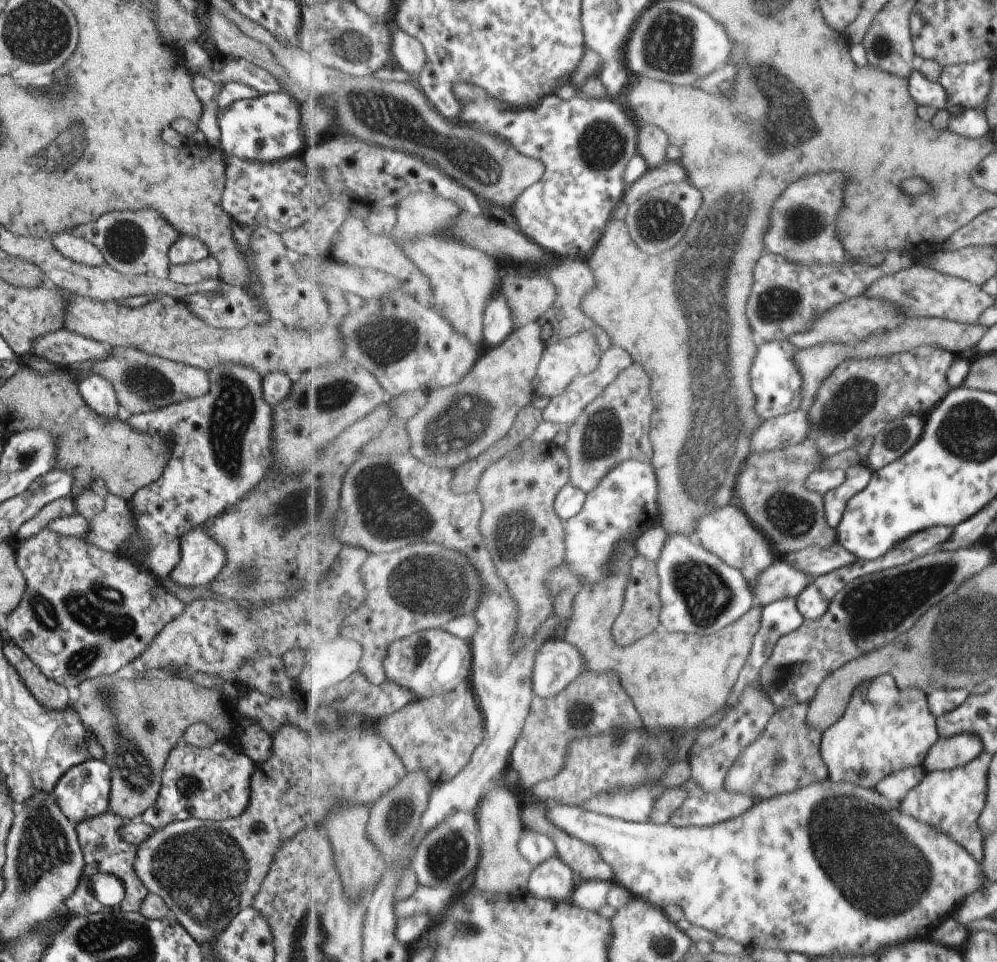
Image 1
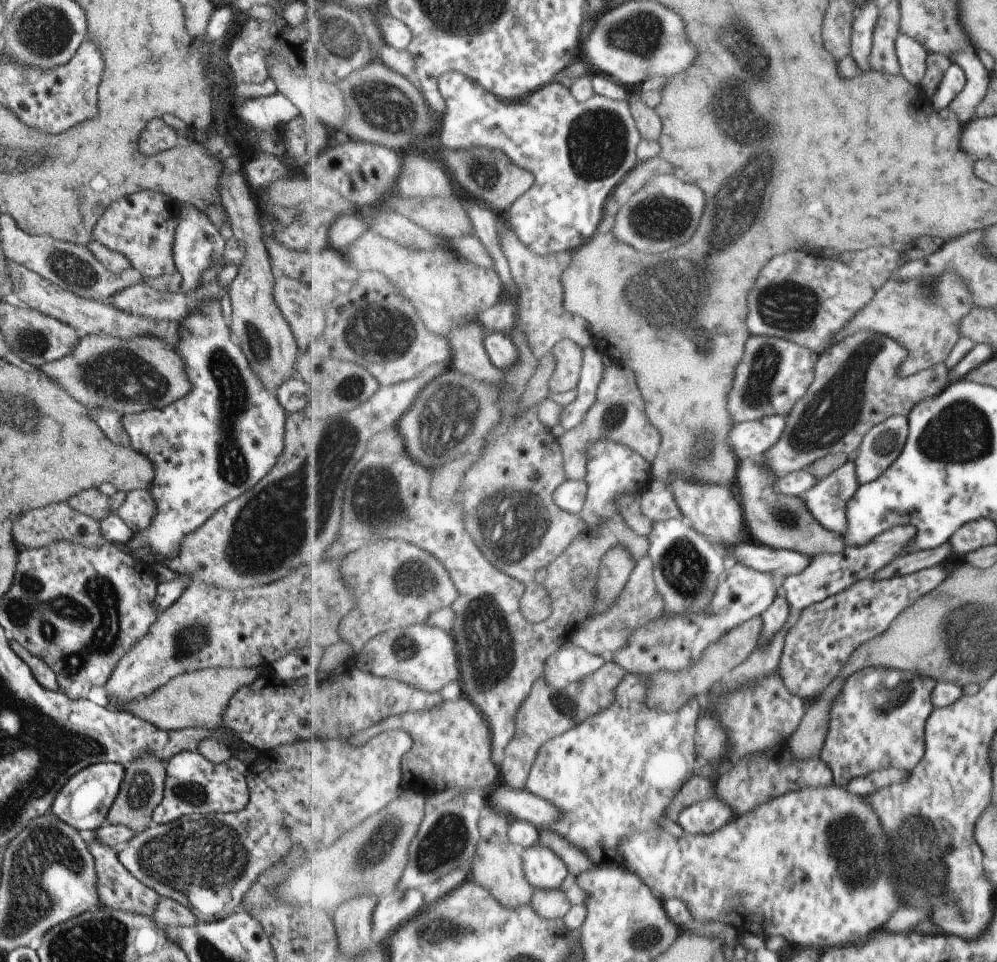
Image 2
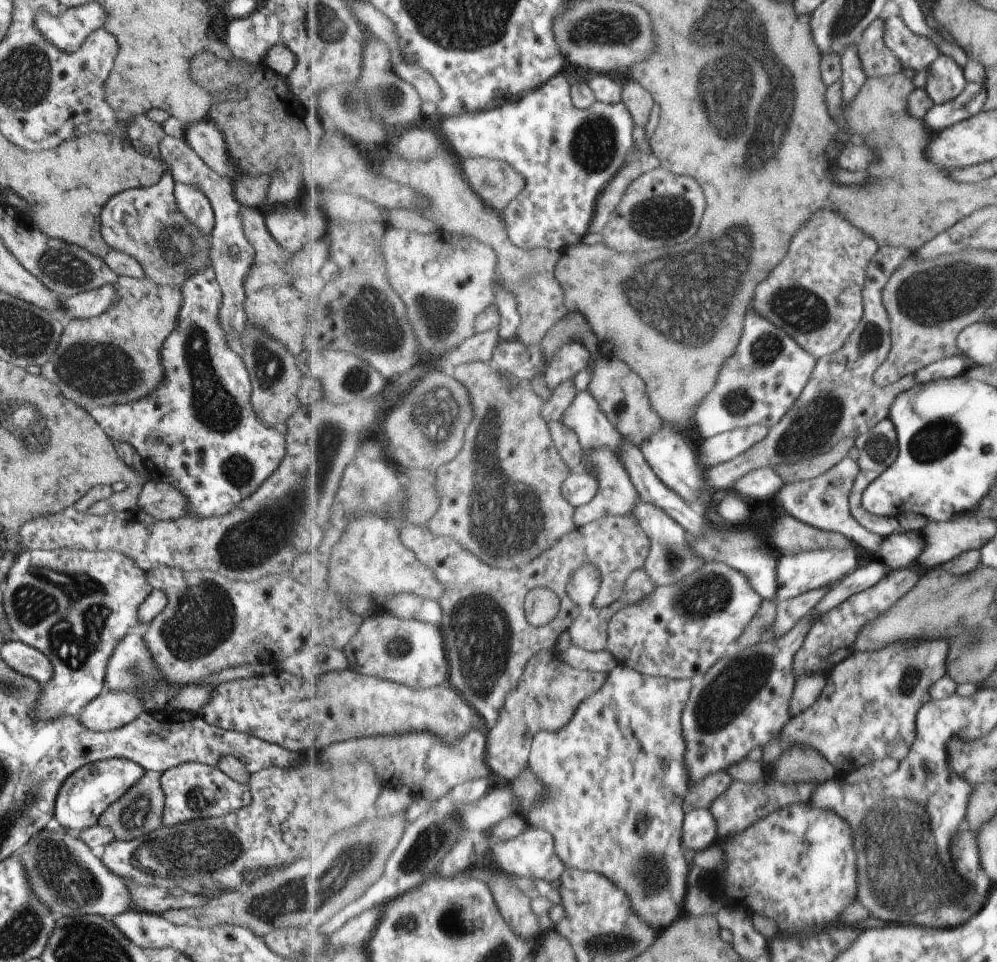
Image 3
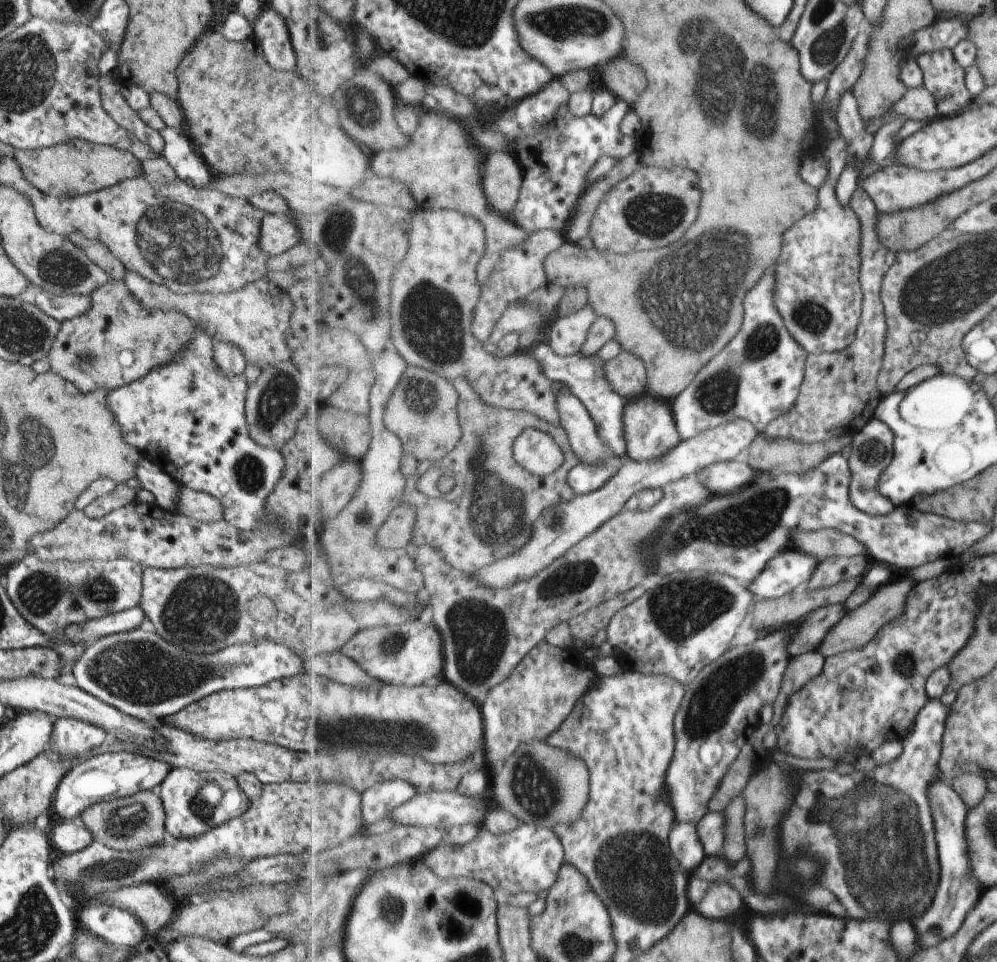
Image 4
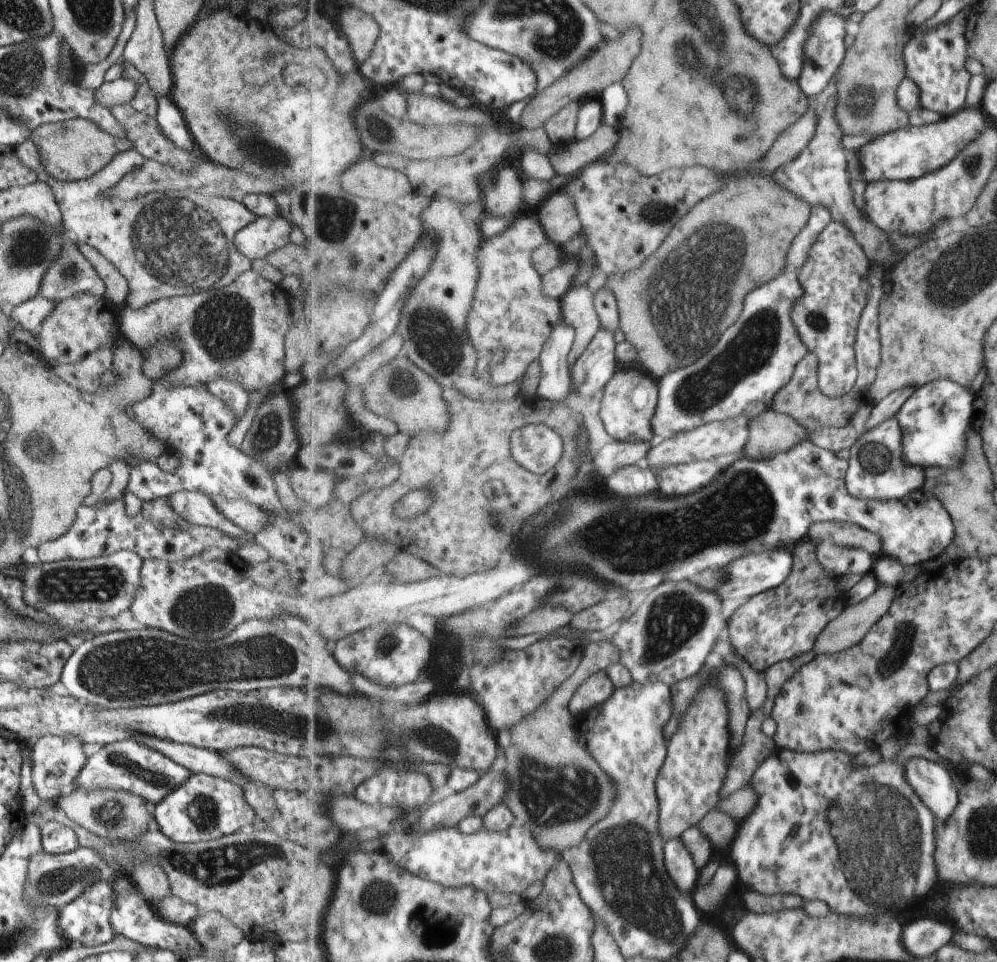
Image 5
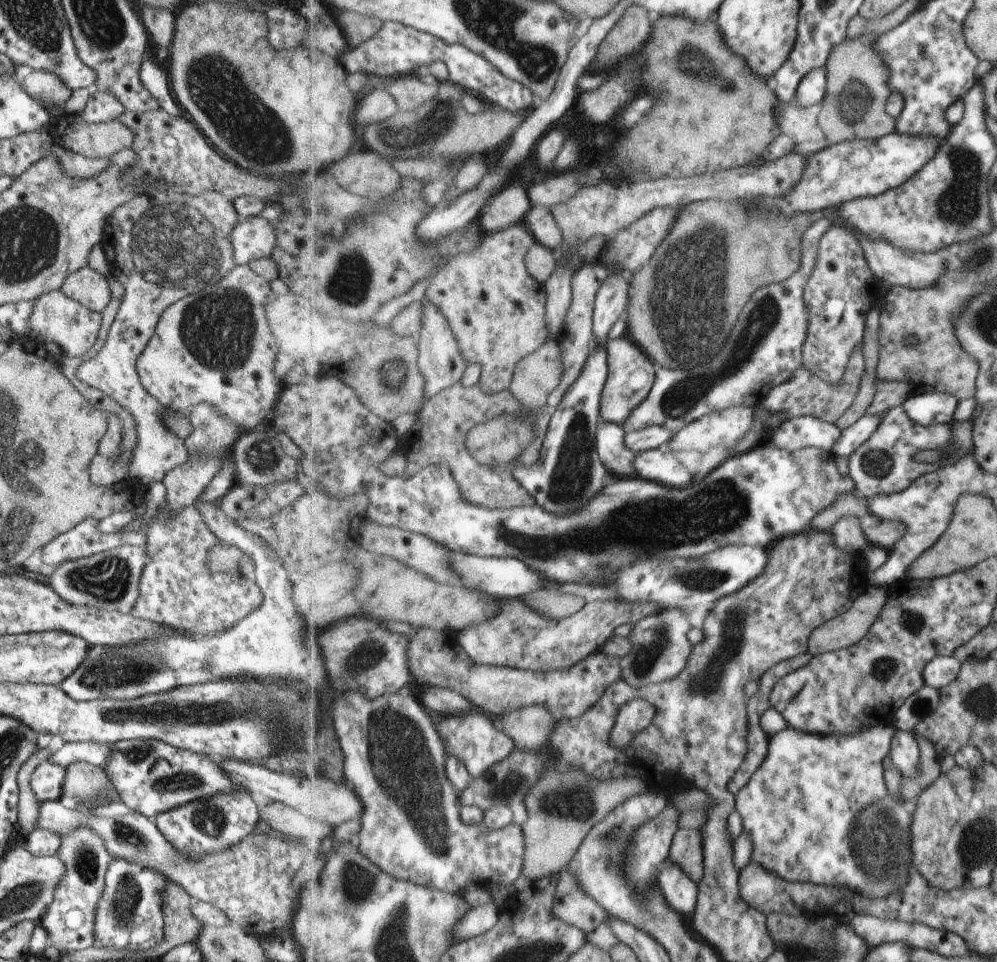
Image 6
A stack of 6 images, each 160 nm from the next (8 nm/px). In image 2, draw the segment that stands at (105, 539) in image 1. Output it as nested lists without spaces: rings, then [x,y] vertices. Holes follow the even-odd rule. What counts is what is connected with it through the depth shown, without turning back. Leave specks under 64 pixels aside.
[[[135,489],[125,495],[117,513],[134,534],[150,525],[156,513],[156,504],[148,489]]]

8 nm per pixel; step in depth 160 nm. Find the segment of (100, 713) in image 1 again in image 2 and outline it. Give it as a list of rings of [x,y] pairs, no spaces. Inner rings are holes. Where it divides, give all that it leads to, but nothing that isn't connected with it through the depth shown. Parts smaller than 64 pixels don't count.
[[[227,667],[191,671],[190,673],[183,673],[170,678],[164,685],[157,687],[149,696],[146,696],[145,699],[137,699],[133,703],[116,705],[115,707],[107,699],[107,706],[115,708],[115,710],[130,712],[164,731],[184,728],[207,727],[212,729],[221,727],[230,732],[232,743],[235,741],[243,743],[231,730],[222,724],[220,716],[233,693],[242,686],[253,682],[257,675],[266,670],[264,667],[243,667],[238,669]],[[149,754],[135,759],[133,763],[123,765],[123,768],[123,780],[106,812],[105,823],[123,825],[132,830],[133,834],[137,834],[149,826],[152,810],[161,802],[165,778],[164,762]]]

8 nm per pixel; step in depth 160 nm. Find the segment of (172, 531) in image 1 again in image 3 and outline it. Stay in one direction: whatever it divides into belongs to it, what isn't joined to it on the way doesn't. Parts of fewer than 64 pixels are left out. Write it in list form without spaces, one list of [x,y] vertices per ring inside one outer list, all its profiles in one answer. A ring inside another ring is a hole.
[[[174,181],[174,199],[179,212],[208,239],[214,224],[212,208],[202,190],[195,185]],[[203,262],[204,268],[196,273],[187,275],[187,279],[181,284],[182,296],[181,308],[178,312],[176,327],[169,333],[169,336],[162,342],[159,349],[160,363],[162,366],[162,379],[160,383],[143,398],[138,398],[130,403],[112,404],[109,406],[98,406],[92,408],[88,413],[99,423],[110,440],[115,443],[130,444],[141,457],[148,476],[153,481],[163,481],[176,489],[179,489],[188,500],[190,510],[185,517],[216,517],[227,514],[232,508],[238,506],[243,499],[246,499],[255,489],[278,467],[284,455],[284,435],[282,429],[271,429],[261,424],[250,405],[250,376],[243,364],[242,358],[235,355],[227,347],[218,323],[217,313],[220,307],[222,294],[218,282],[214,277],[214,270],[208,262]]]

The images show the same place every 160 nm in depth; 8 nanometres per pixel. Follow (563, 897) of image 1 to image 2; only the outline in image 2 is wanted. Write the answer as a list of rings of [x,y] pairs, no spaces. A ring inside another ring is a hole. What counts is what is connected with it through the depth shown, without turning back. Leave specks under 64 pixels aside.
[[[541,840],[522,850],[524,871],[536,889],[560,889],[569,876],[565,861],[549,845]]]

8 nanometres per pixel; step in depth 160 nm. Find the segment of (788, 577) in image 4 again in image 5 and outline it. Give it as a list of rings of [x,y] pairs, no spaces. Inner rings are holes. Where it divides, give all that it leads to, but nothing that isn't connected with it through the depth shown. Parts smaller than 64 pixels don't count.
[[[788,549],[747,553],[721,568],[704,570],[693,581],[706,591],[717,593],[722,600],[722,612],[730,617],[749,599],[782,585],[791,574],[793,563],[794,557]]]

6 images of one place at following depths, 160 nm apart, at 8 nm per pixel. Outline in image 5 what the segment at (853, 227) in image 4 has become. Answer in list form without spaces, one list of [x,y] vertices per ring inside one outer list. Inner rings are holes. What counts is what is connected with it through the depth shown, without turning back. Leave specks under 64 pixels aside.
[[[833,220],[819,235],[818,242],[814,244],[814,248],[810,252],[810,258],[800,271],[804,295],[794,306],[792,318],[807,348],[818,357],[819,384],[827,396],[842,397],[855,388],[858,379],[858,364],[854,346],[858,339],[858,328],[863,311],[868,305],[869,292],[872,287],[871,268],[873,268],[873,264],[847,225]]]

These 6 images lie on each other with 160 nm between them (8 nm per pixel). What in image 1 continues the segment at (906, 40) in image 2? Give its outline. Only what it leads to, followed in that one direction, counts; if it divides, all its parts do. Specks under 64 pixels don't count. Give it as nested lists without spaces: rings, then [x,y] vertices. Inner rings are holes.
[[[919,65],[908,76],[910,80],[910,91],[914,99],[921,106],[932,106],[937,110],[949,108],[951,99],[948,98],[945,88],[938,81],[932,82],[925,78],[925,75],[920,71]]]

